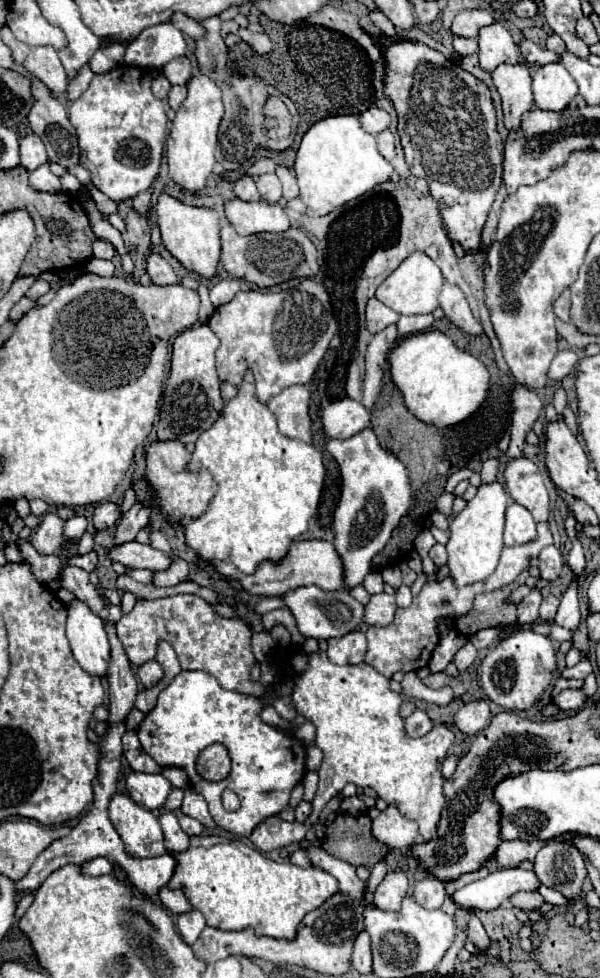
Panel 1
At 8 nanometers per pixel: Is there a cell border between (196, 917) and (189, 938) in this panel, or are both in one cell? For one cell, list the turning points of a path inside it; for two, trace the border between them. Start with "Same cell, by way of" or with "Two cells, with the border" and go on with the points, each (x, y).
Same cell, by way of (196, 928)

